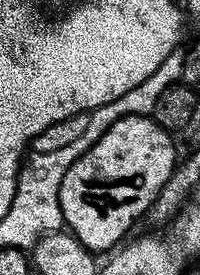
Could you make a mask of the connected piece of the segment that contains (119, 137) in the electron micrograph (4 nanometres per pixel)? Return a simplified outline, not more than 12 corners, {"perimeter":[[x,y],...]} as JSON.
{"perimeter":[[123,117],[66,171],[64,225],[115,250],[178,164],[173,134]]}

